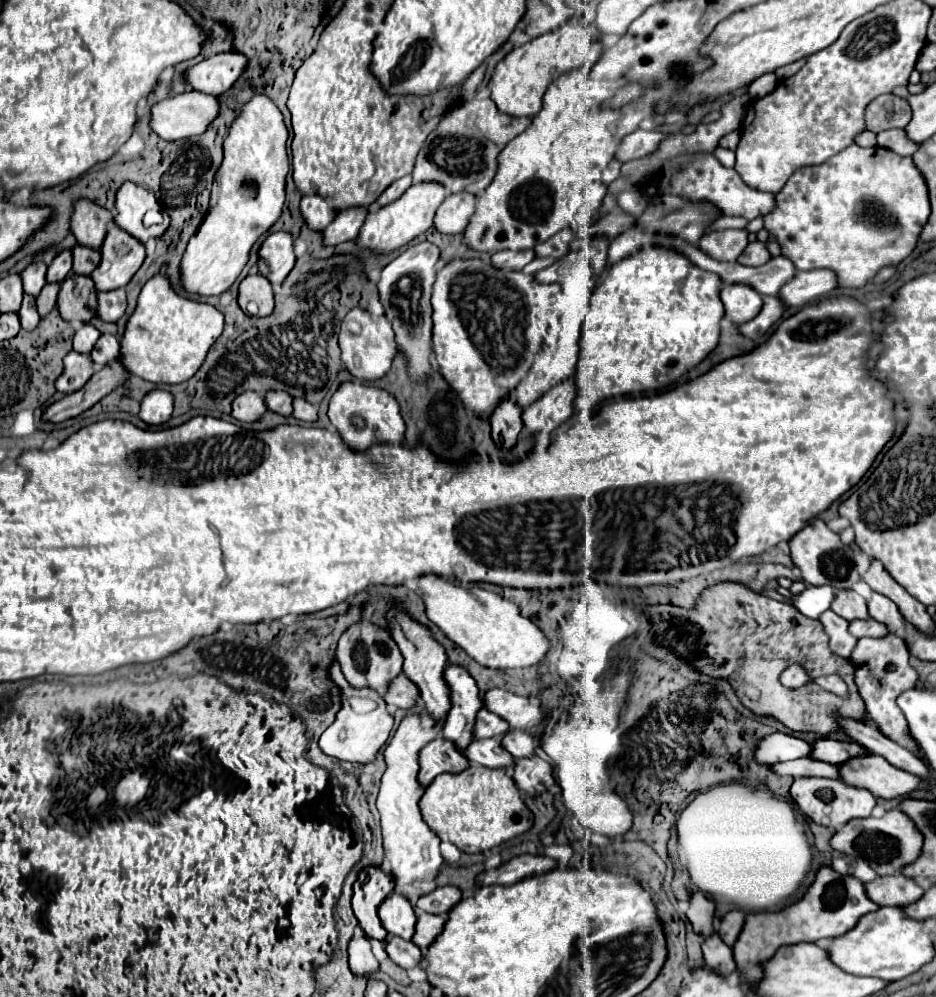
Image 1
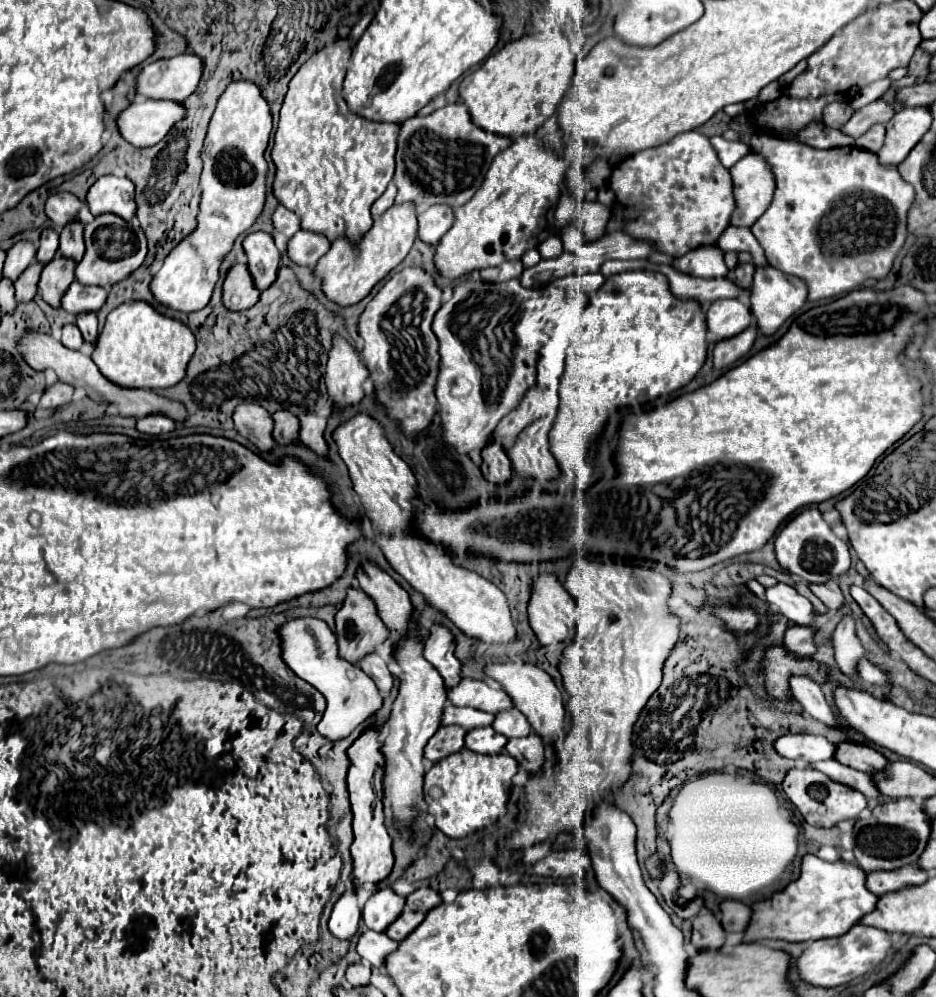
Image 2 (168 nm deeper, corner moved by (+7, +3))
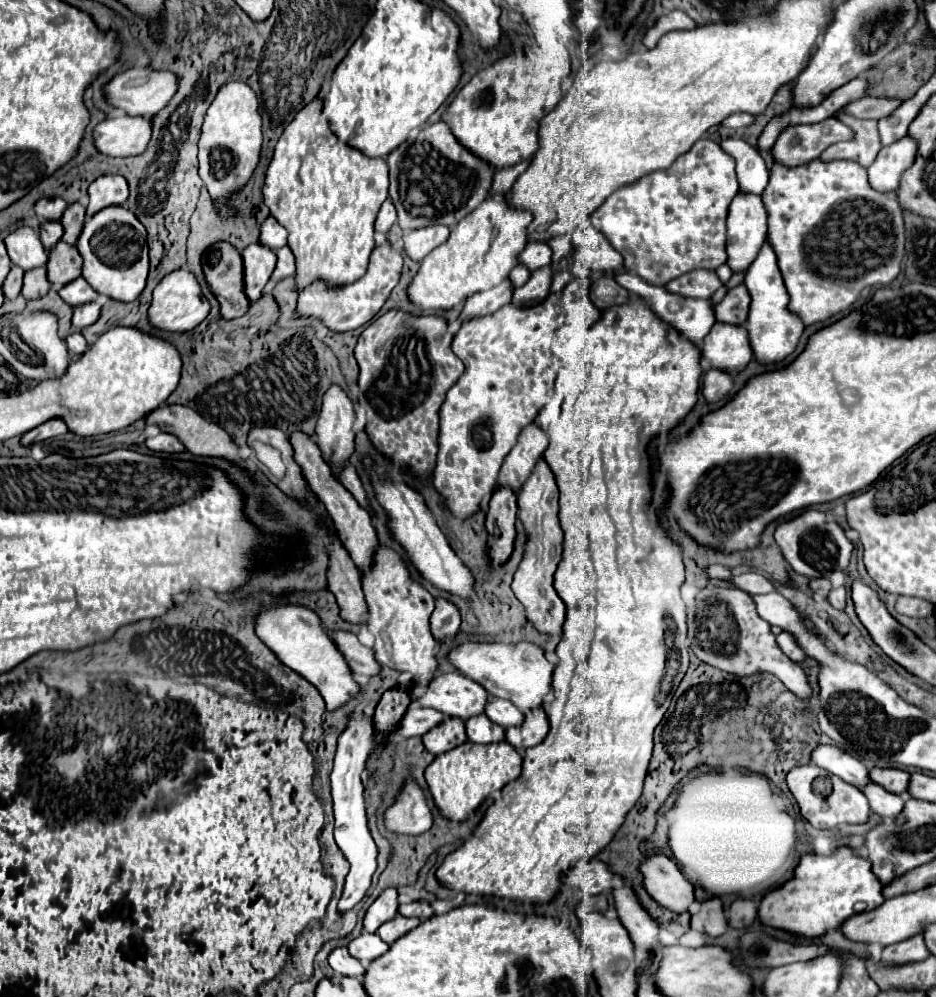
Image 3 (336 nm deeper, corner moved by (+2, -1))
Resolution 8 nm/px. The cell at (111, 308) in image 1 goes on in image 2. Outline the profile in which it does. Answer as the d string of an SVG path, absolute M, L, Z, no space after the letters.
M72 282L68 292L62 298L62 308L70 314L78 312L98 312L106 302L108 290L98 286L84 286L80 282Z

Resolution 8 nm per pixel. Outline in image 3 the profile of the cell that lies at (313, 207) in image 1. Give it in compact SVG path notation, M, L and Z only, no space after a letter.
M269 216L261 226L261 240L259 242L269 246L271 250L279 250L287 244L287 234L289 232L283 230L283 226L273 216Z

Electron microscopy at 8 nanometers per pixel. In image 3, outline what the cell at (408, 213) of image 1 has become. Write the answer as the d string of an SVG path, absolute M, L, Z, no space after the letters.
M385 240L381 246L375 246L367 274L363 278L359 278L353 284L343 284L343 286L331 286L323 280L315 280L313 284L309 284L307 288L299 292L297 312L301 316L317 316L325 322L325 326L337 332L347 332L347 330L355 330L363 326L381 310L391 290L397 286L401 278L401 270L403 270L403 258L405 258L403 252L397 252L393 242Z

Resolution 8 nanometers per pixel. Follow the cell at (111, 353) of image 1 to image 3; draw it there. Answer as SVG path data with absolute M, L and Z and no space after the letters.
M89 302L87 306L77 306L73 312L73 326L77 330L87 328L91 324L95 324L101 316L101 304L99 302Z

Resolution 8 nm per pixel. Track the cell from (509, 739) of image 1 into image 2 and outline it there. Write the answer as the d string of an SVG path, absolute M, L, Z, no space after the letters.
M516 708L512 710L502 710L502 714L496 714L492 728L500 734L504 734L506 738L520 738L520 736L528 736L530 734L530 722L526 722L524 714Z

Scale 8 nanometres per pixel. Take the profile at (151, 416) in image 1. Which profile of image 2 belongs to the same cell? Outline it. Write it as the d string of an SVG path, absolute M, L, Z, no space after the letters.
M146 416L146 418L138 418L136 430L138 432L144 432L144 434L158 436L158 434L174 432L176 430L176 424L174 424L174 420L170 420L166 416Z

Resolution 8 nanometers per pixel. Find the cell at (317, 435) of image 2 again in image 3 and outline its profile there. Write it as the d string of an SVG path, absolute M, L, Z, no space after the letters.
M347 464L341 472L339 472L339 480L341 480L341 484L345 486L345 488L351 488L351 492L353 492L353 496L355 496L355 500L363 506L363 508L367 508L367 510L371 510L369 508L369 504L367 504L367 498L365 498L365 490L363 490L363 486L361 486L361 480L359 480L359 476L357 476L357 472L355 472L355 468L351 466L351 464Z

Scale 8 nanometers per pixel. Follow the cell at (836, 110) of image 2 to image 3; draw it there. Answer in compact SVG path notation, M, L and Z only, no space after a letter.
M839 110L839 120L855 130L855 138L851 142L839 142L829 146L821 158L823 160L855 160L861 166L871 166L877 152L881 150L881 140L877 132L877 120L859 120L849 116L845 110Z

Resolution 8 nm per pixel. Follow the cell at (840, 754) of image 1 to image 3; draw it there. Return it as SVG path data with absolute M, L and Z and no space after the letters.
M871 768L869 770L869 778L883 786L885 790L889 792L895 792L895 794L905 794L907 792L907 778L909 774L905 770L897 770L897 768Z

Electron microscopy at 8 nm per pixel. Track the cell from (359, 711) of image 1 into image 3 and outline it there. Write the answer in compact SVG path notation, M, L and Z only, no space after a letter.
M281 606L269 612L263 612L257 618L257 634L259 638L275 652L275 656L295 670L299 676L303 676L307 682L311 682L323 696L327 710L335 712L337 708L345 706L353 698L361 694L361 686L357 684L355 678L351 678L351 670L347 662L343 660L341 650L325 630L321 618L303 606Z

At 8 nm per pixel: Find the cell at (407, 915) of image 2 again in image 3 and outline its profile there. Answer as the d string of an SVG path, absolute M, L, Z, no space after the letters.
M395 916L393 920L385 922L377 934L381 936L381 940L385 940L387 944L393 944L395 940L399 940L401 936L405 936L409 930L417 928L421 924L419 918L405 918L405 916Z

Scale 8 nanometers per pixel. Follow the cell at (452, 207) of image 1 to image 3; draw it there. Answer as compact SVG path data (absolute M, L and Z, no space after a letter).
M425 226L411 230L403 236L405 242L405 254L411 256L413 260L423 260L433 248L443 244L449 238L449 228L447 226Z

